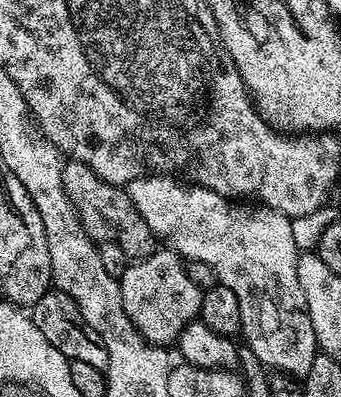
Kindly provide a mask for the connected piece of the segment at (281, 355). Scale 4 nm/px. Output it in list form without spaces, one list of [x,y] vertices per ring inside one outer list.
[[[164,174],[141,176],[129,183],[127,191],[135,210],[139,210],[146,229],[152,235],[154,232],[164,247],[170,252],[176,252],[182,261],[207,262],[207,266],[215,270],[218,281],[230,288],[235,293],[235,298],[239,298],[240,335],[245,336],[254,358],[259,363],[273,368],[271,370],[274,373],[303,378],[307,370],[311,370],[311,362],[315,362],[319,349],[315,330],[311,326],[309,307],[299,286],[297,273],[299,250],[295,246],[292,219],[281,212],[276,212],[274,208],[234,202],[230,197],[220,196],[176,176]]]

